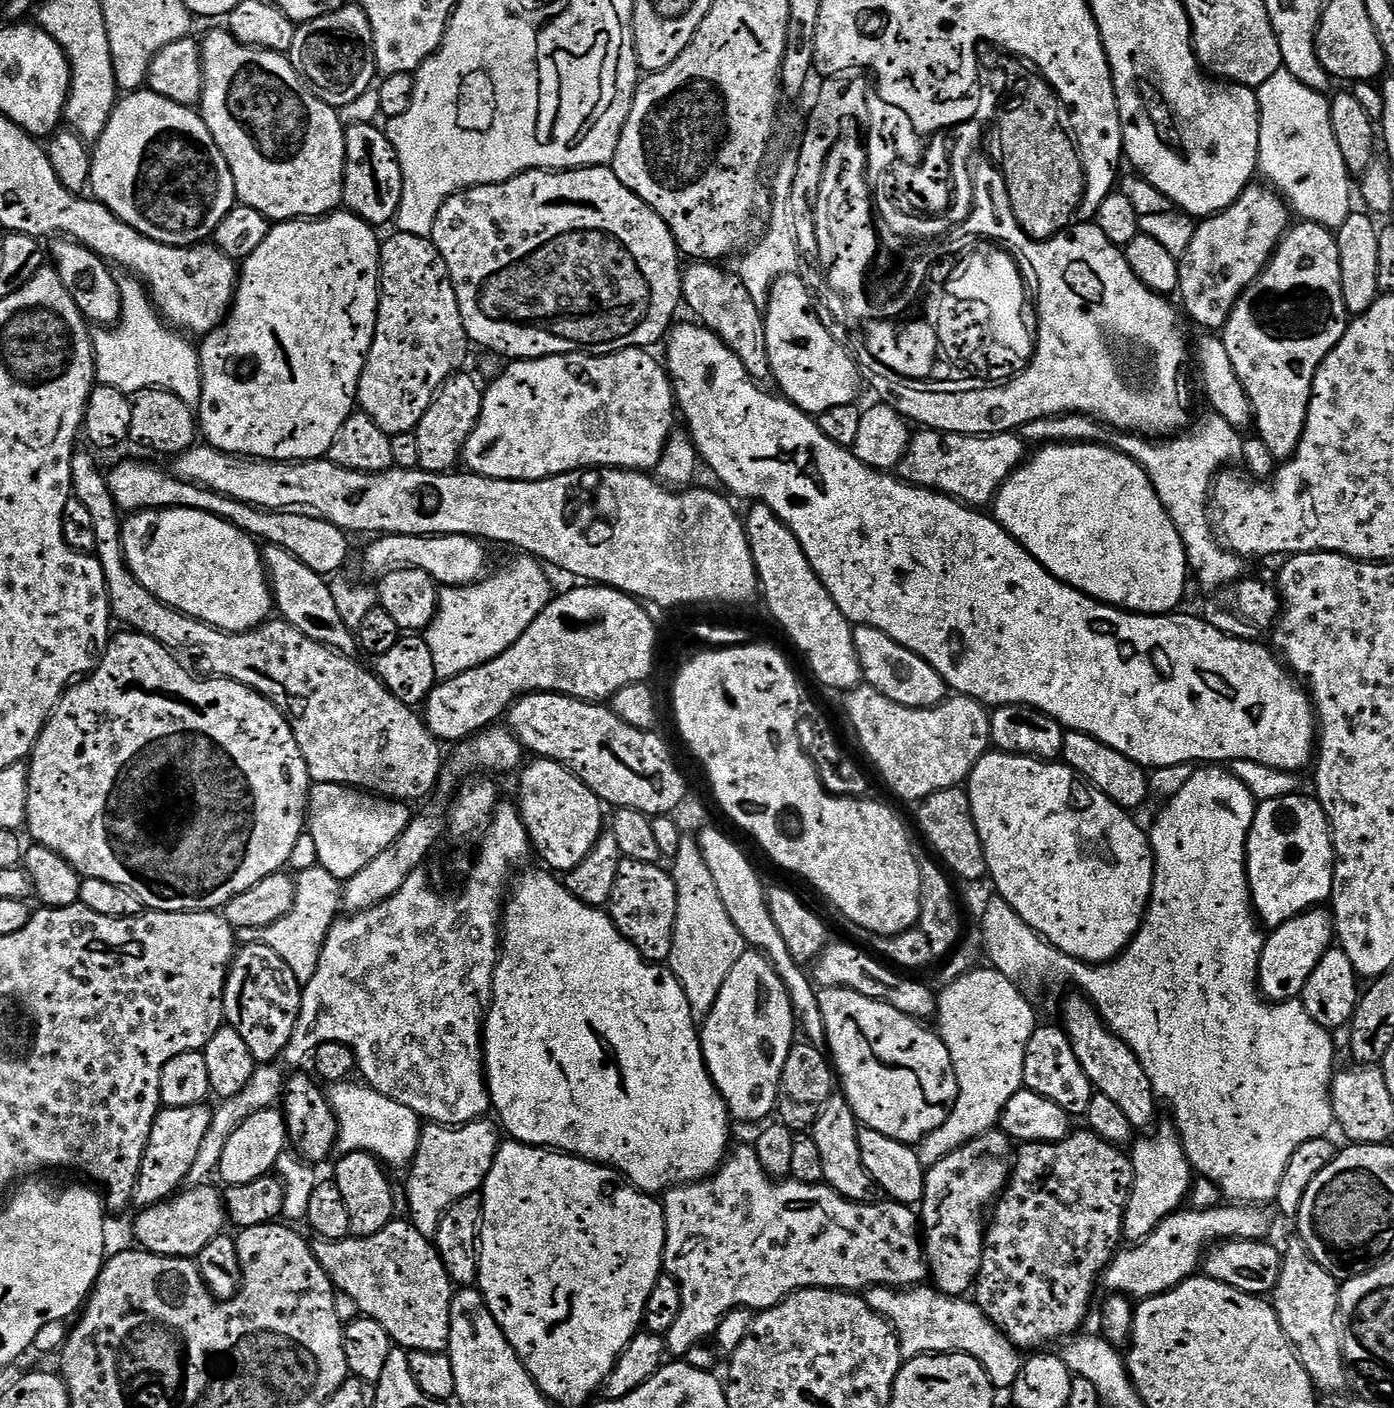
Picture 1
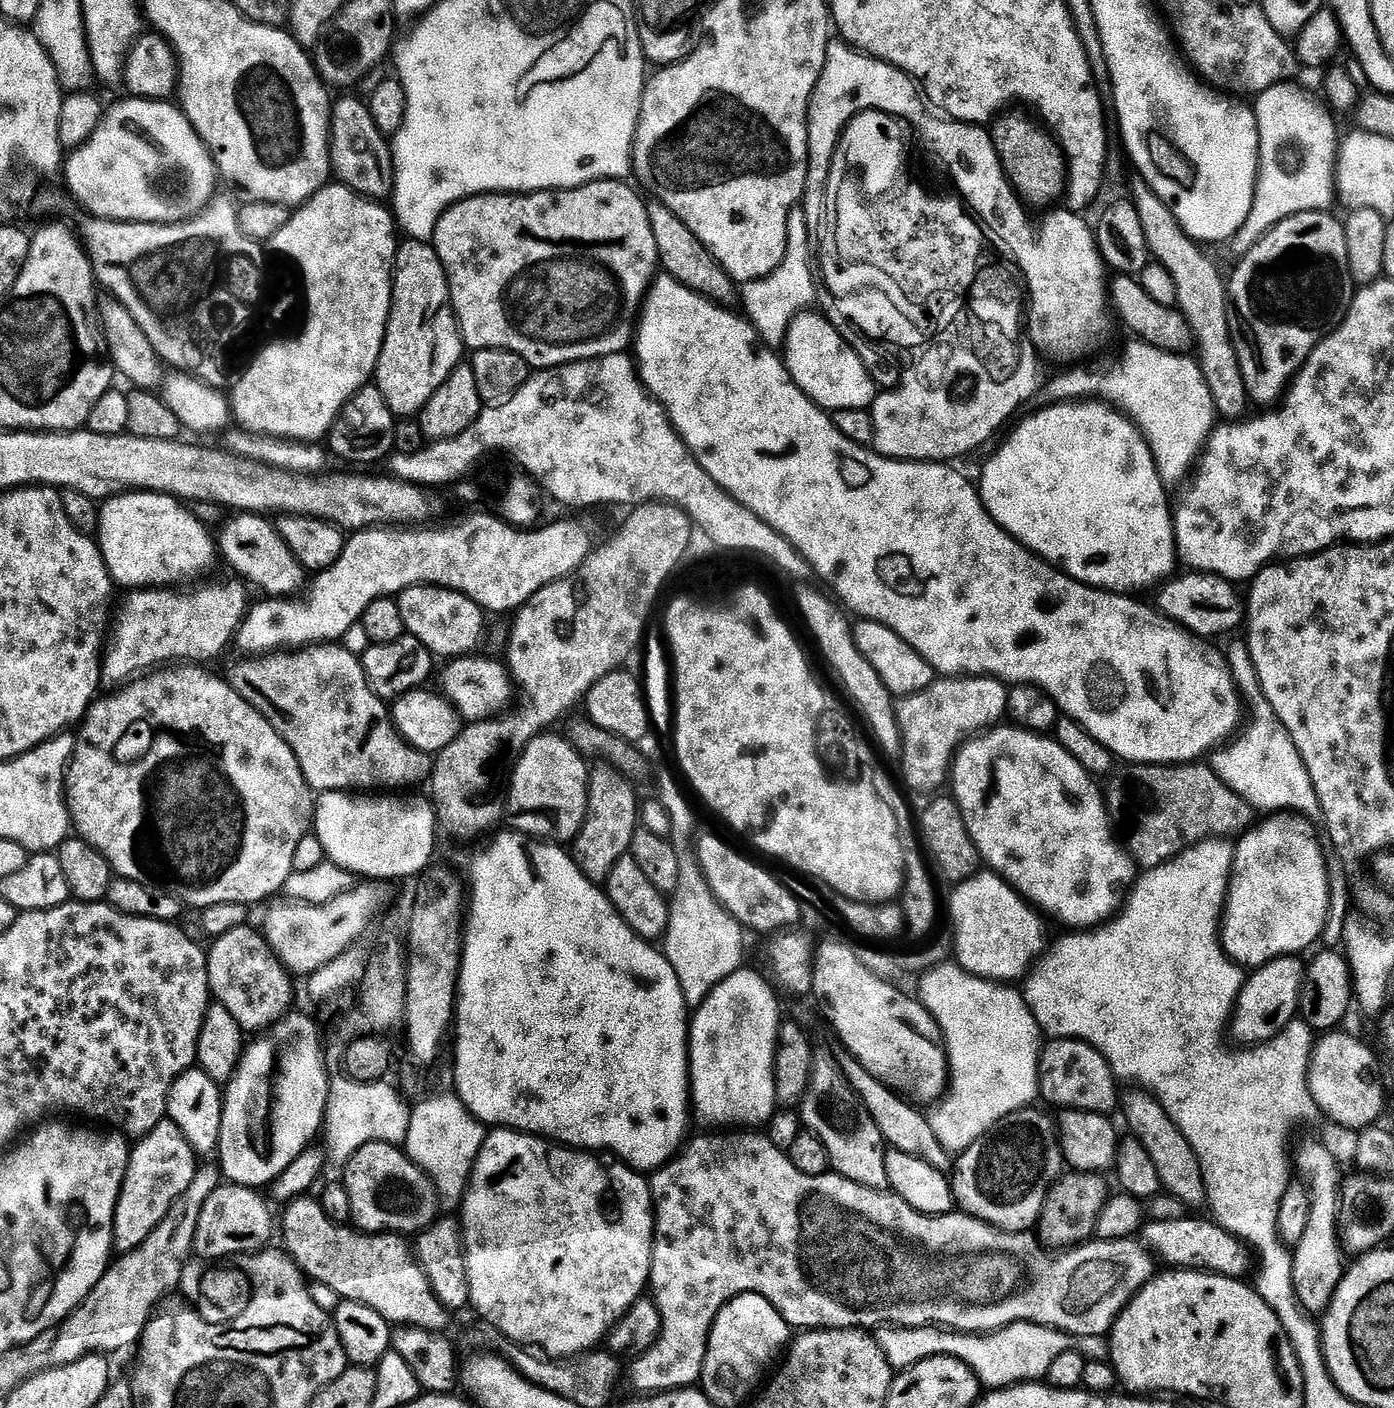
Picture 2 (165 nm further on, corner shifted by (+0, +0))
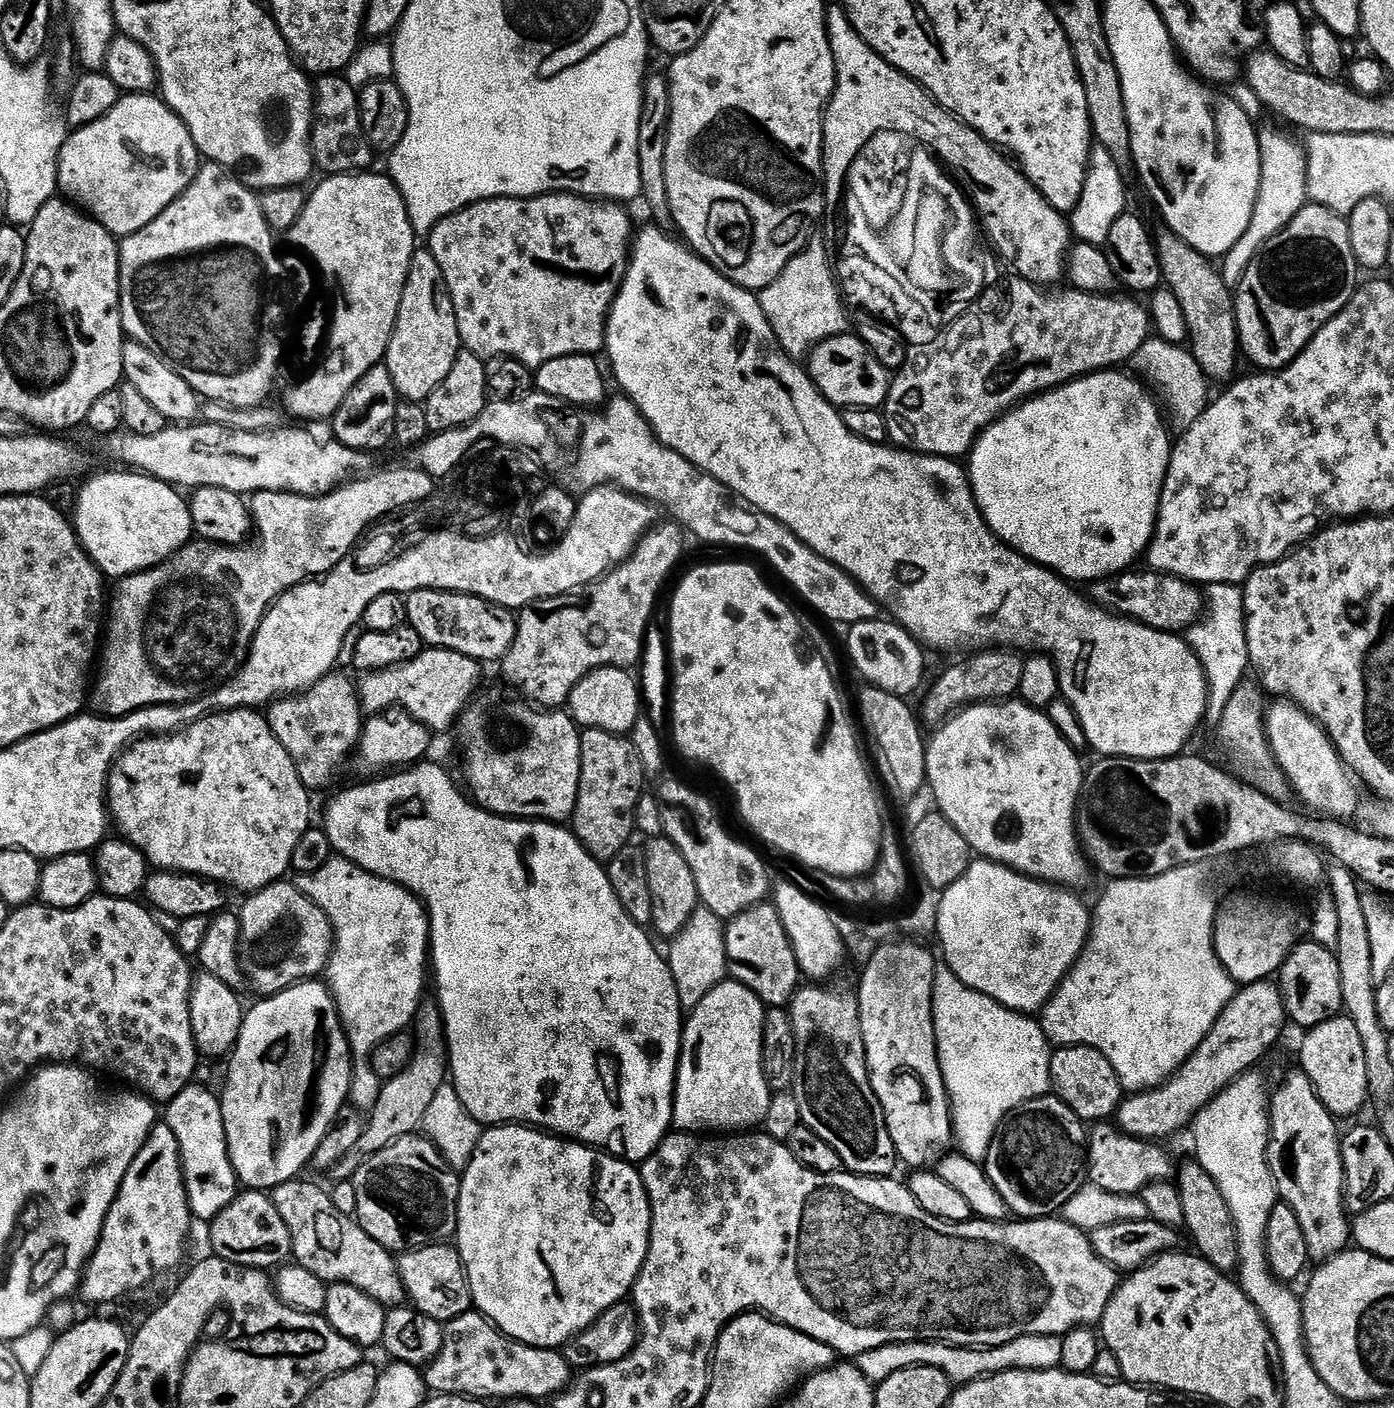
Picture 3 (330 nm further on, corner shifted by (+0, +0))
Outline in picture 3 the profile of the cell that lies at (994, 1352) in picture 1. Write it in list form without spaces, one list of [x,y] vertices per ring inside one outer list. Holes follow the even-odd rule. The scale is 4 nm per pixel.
[[[1023,1336],[996,1348],[962,1348],[914,1340],[910,1344],[878,1346],[874,1350],[866,1350],[854,1360],[856,1368],[862,1370],[862,1374],[873,1386],[890,1378],[890,1374],[898,1374],[898,1370],[907,1368],[942,1370],[953,1385],[963,1386],[986,1376],[994,1376],[997,1372],[1049,1372],[1052,1368],[1060,1368],[1061,1362],[1062,1339],[1059,1336]]]

